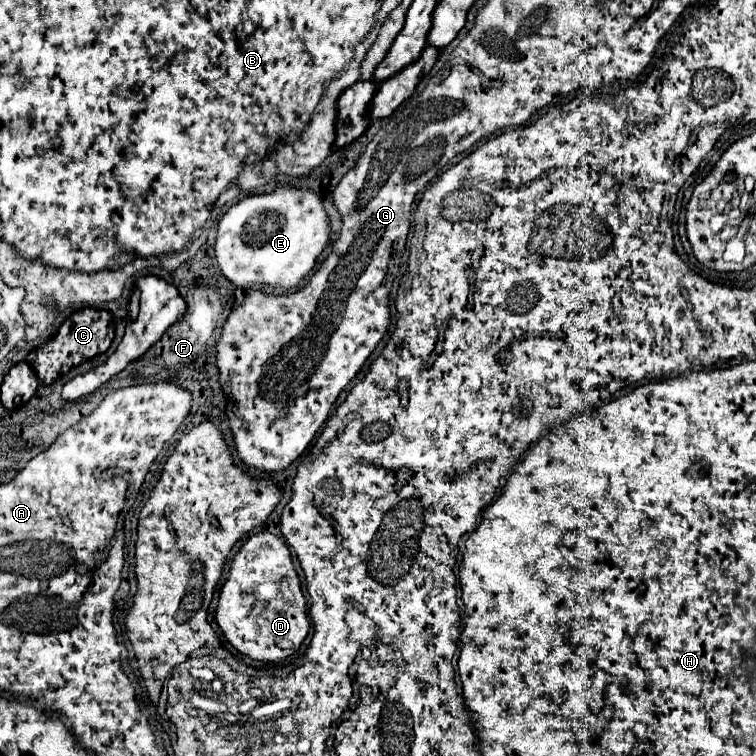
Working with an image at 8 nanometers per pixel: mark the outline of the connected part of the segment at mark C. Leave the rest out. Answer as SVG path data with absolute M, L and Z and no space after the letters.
M83 308L83 310L77 310L75 314L71 314L65 320L65 324L61 326L61 330L57 330L57 334L49 342L45 342L37 350L33 350L27 356L27 364L35 370L41 384L53 384L55 380L65 376L71 368L79 366L81 362L107 352L107 348L113 342L113 336L115 336L113 316L107 310Z

